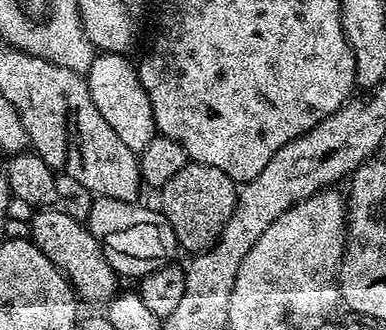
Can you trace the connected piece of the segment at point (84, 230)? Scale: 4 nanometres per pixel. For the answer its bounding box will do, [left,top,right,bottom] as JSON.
[30,207,118,306]

